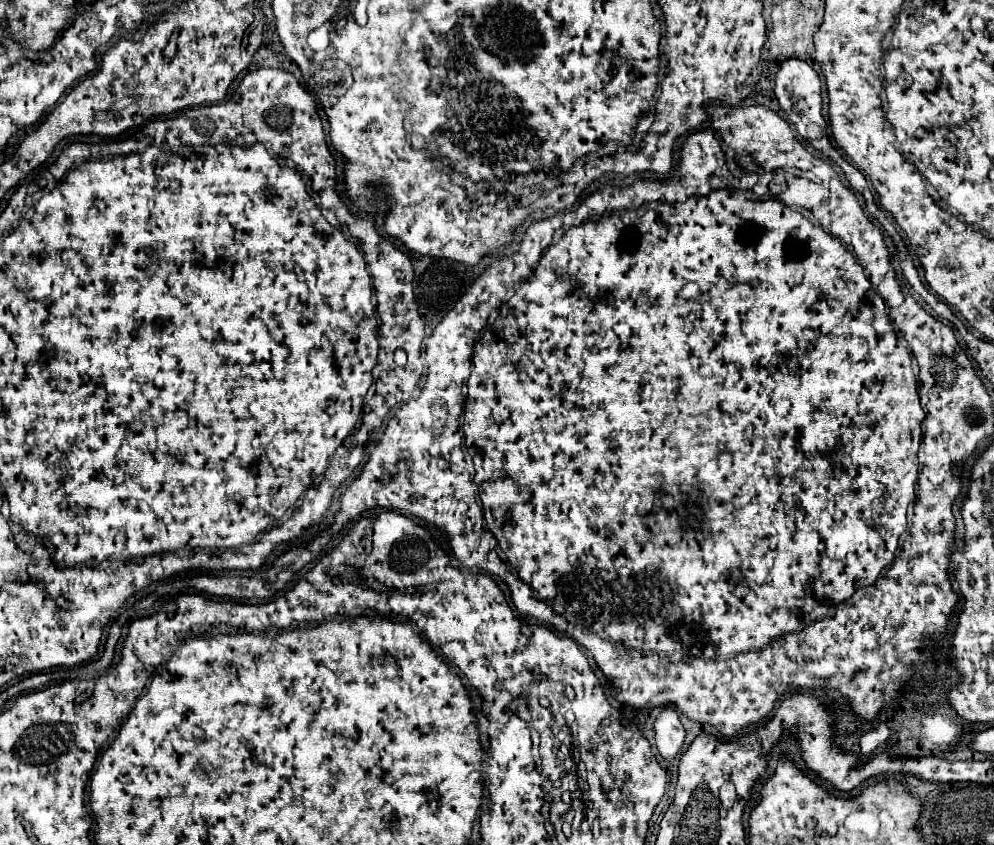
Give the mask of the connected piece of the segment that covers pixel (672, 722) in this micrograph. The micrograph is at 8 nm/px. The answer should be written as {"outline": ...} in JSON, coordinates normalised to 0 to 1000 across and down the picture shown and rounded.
{"outline":[[[668,839],[662,846],[658,865],[660,865],[660,884],[666,898],[678,898],[680,893],[684,893],[690,865],[678,839]]]}

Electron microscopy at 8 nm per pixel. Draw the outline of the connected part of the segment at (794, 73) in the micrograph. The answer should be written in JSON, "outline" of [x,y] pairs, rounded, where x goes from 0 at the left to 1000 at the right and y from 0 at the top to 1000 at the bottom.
{"outline":[[[791,70],[783,86],[781,86],[781,101],[779,101],[779,112],[785,122],[785,129],[791,134],[793,143],[799,146],[803,160],[817,172],[821,179],[825,179],[827,183],[831,183],[833,188],[841,191],[849,191],[847,183],[837,176],[833,160],[831,160],[831,148],[829,148],[829,138],[827,138],[827,112],[825,112],[825,91],[823,86],[809,72],[805,70]]]}

